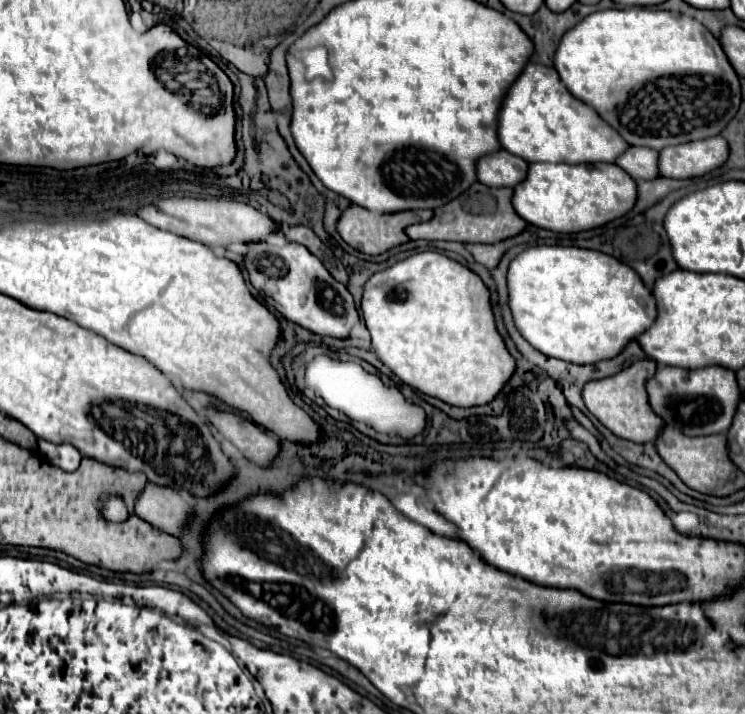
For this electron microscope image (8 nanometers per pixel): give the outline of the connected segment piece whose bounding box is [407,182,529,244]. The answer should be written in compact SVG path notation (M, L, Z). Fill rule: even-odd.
M473 184L463 196L435 210L435 218L425 224L415 224L407 228L409 238L413 240L453 240L453 242L479 242L479 244L497 244L507 238L521 234L529 224L515 212L511 188L489 188L485 184Z

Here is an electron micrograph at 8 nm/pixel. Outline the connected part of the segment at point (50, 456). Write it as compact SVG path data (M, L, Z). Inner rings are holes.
M39 440L39 454L57 468L63 468L65 472L75 472L83 458L81 452L71 444L51 444L47 440Z

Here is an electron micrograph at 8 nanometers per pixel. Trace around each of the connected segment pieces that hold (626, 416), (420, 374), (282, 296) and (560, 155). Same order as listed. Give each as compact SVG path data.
M639 360L639 362L631 364L629 368L625 368L623 372L619 372L617 376L589 382L583 388L583 400L585 400L587 410L619 438L625 438L625 440L631 440L631 442L637 442L637 444L655 442L661 428L665 426L663 420L659 420L659 416L655 416L655 412L651 412L651 406L647 404L645 382L655 372L657 372L655 362Z
M439 252L413 254L373 274L365 284L361 310L371 334L371 344L383 364L389 366L401 382L451 406L473 408L489 404L515 374L517 362L497 332L487 286L473 270Z
M269 242L249 244L251 252L245 256L245 270L249 272L251 284L261 296L273 302L273 308L279 310L287 320L311 330L319 336L331 336L345 340L351 336L351 330L359 324L361 316L355 308L353 296L347 286L337 282L327 268L301 244L273 246Z
M527 64L509 88L499 110L497 132L501 146L527 162L615 162L629 148L619 132L613 132L613 128L591 110L591 106L571 96L555 68L541 64Z

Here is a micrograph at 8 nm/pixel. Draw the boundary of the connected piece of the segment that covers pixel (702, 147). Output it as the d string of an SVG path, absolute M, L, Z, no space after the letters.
M713 136L661 150L659 172L665 178L697 178L727 162L727 140Z

